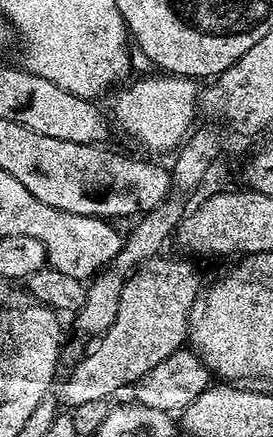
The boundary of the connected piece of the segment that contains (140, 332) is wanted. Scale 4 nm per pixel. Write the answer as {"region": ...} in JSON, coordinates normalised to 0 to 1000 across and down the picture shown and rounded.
{"region":[[[597,590],[542,593],[469,636],[465,650],[443,666],[440,698],[429,700],[429,721],[414,739],[399,744],[388,760],[359,769],[363,787],[333,805],[322,801],[256,842],[260,851],[249,854],[245,870],[231,876],[234,915],[227,913],[234,924],[245,920],[249,934],[311,927],[311,918],[403,915],[407,904],[429,902],[447,886],[476,888],[505,867],[531,863],[568,835],[586,833],[689,783],[692,741],[703,737],[707,714],[736,684],[729,620],[700,604],[711,600],[696,590]]]}

